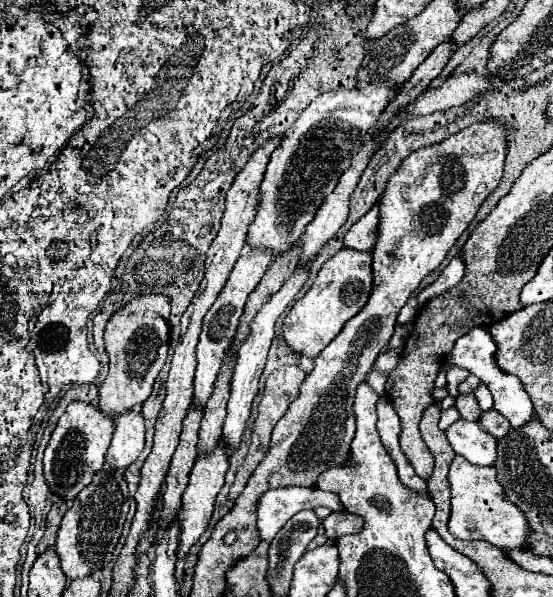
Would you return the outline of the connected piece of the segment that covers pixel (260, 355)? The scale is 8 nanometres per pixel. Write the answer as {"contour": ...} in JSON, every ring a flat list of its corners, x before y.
{"contour":[[300,268,300,270,294,272,294,276,280,288,280,292,276,292,270,298,270,302,262,306,260,314,256,314,256,318,252,322,252,334,246,338,246,342,238,350,238,362,236,362,234,376,232,376,232,392,230,392,230,400,228,400,228,414,226,414,226,420,224,420,224,434,222,434,228,454,234,454,238,450,242,434,246,430,246,422,248,422,250,412,252,412,252,400,258,394,258,380,260,380,260,374,264,370,264,362,266,362,270,342,274,338,274,322,286,310,286,306,294,300,294,296,298,294,298,290,306,282,306,278,308,278,308,268]]}

